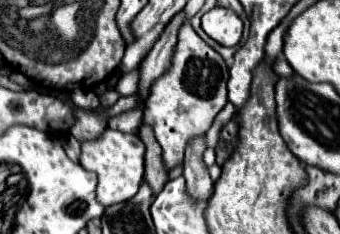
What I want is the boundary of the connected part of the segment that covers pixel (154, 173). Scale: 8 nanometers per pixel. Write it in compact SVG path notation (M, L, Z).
M142 124L138 136L146 144L146 174L144 174L144 180L150 184L150 188L156 196L156 194L160 194L164 184L168 182L168 170L164 166L162 150L160 150L160 144L156 142L154 134L152 134L152 128L148 124Z

